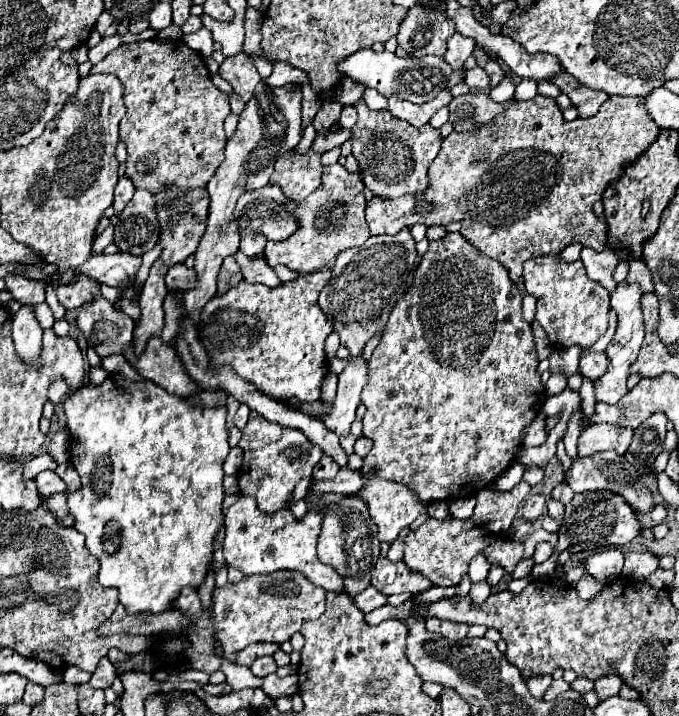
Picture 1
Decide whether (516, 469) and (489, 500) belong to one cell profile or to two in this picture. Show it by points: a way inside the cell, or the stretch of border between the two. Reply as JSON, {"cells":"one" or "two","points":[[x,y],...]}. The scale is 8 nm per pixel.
{"cells":"two","points":[[491,488],[491,490],[496,490],[497,492],[506,492],[512,490],[518,483],[520,483],[520,481],[523,481]]}

